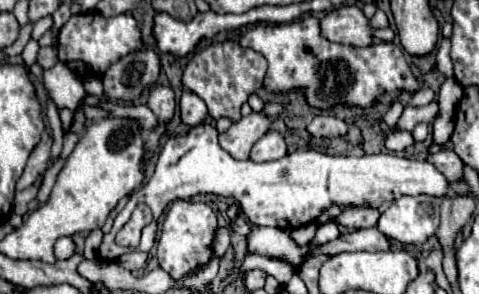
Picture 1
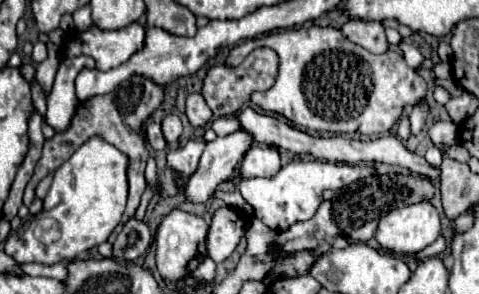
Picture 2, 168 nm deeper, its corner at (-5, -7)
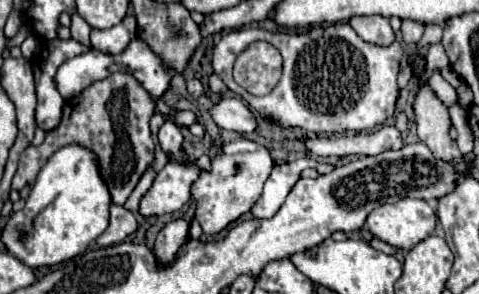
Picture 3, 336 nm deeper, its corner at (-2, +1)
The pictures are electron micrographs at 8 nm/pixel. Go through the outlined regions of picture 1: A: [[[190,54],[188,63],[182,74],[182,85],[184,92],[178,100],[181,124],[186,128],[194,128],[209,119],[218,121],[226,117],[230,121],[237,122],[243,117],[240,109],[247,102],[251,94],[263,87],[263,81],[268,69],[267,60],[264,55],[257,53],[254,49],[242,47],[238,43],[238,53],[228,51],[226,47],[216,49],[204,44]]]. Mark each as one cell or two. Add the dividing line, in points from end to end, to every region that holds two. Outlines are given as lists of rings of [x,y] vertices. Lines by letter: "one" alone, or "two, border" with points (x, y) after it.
A: two, border (185, 90), (193, 92), (205, 104), (209, 118)

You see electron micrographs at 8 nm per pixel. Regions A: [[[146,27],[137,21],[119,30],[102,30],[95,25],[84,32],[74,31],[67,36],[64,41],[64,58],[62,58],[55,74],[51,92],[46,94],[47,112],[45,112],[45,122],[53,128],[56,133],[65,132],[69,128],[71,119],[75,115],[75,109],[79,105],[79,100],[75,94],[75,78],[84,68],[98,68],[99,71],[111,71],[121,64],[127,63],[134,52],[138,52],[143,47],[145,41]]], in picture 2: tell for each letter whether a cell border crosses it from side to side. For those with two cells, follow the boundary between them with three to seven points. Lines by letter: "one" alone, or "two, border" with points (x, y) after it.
A: two, border (64, 57), (81, 54), (89, 55), (94, 60), (96, 66)

